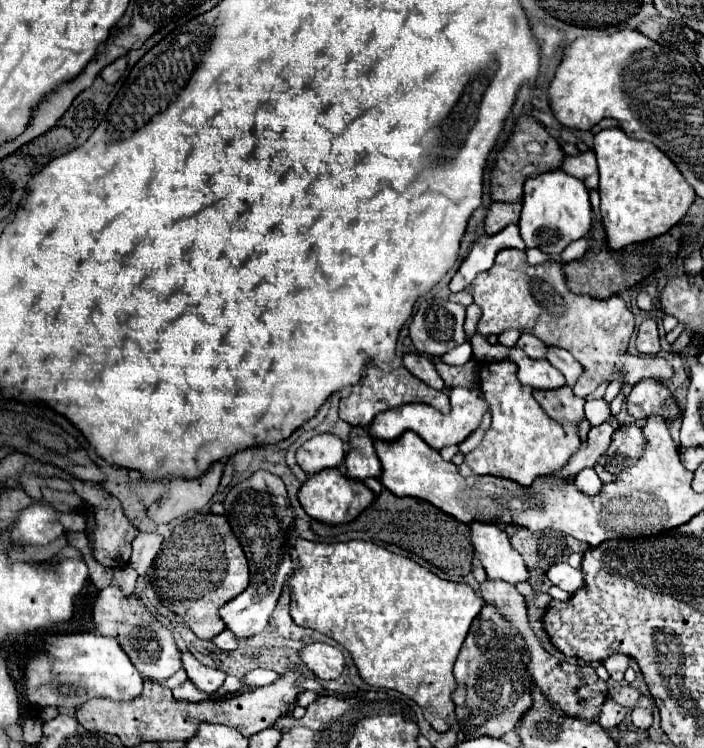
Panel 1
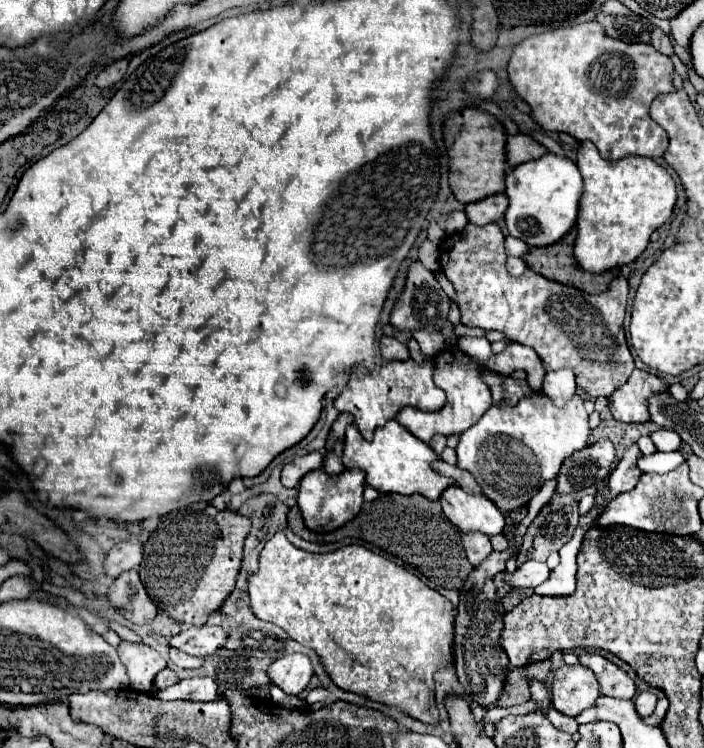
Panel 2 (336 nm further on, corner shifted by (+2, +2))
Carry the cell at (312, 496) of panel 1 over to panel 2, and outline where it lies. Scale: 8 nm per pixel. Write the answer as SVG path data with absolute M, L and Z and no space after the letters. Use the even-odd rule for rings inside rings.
M313 470L305 474L299 484L297 504L305 526L313 532L333 532L353 520L363 504L363 488L365 488L365 474L363 470L343 470L341 474L329 476L323 470Z

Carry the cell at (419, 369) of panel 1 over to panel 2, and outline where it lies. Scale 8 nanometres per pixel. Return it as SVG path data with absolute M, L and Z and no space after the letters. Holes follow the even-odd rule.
M381 336L379 340L379 348L381 348L381 356L383 360L407 360L409 358L409 350L405 344L401 344L397 338L393 336Z

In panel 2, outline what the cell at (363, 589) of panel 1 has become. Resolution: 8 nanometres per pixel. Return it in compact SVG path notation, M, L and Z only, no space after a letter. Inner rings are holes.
M275 532L259 554L257 572L247 578L247 590L251 612L259 620L283 628L295 642L315 650L335 686L373 702L395 706L415 720L437 722L433 674L451 658L455 608L415 574L359 544L349 544L329 554L309 554L295 548L283 532Z

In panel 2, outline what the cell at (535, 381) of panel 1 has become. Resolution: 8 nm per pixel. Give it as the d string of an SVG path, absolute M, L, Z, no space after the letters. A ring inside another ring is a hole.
M569 368L547 372L543 382L543 394L549 396L555 406L565 406L575 394L575 374Z

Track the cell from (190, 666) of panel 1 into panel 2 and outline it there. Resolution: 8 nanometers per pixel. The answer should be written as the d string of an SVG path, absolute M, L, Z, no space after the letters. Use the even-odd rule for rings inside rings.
M189 678L179 680L173 686L167 686L163 690L157 690L155 696L159 700L201 700L209 702L219 698L219 688L211 678Z

